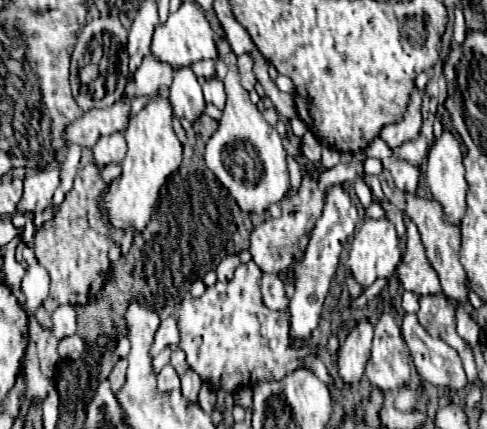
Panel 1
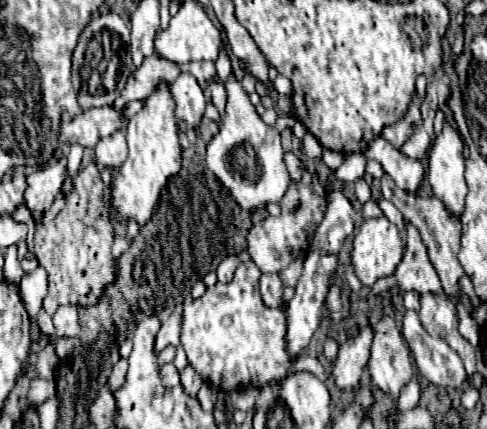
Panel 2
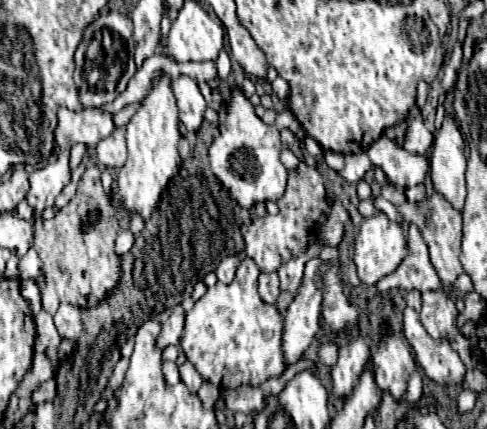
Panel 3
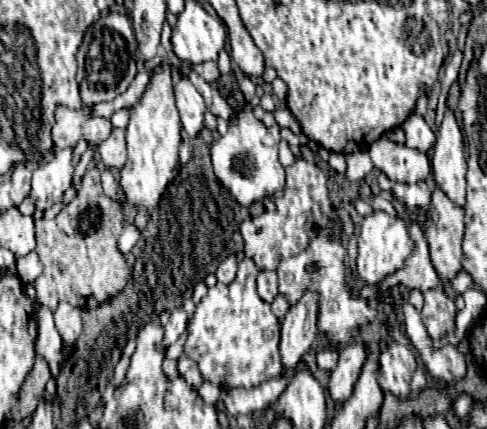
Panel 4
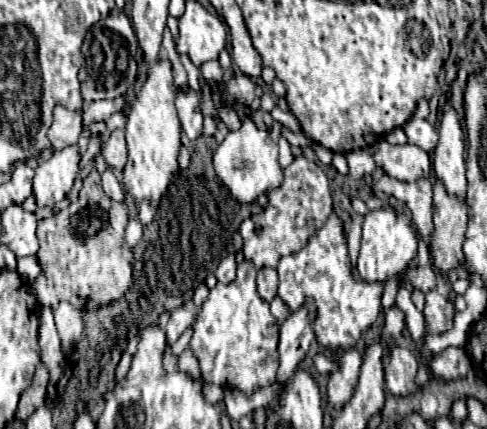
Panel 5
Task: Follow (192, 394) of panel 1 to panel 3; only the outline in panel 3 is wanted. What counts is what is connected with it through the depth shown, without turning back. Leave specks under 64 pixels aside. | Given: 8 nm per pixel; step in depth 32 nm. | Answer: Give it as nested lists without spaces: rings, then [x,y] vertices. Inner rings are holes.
[[[186,362],[184,366],[180,366],[180,378],[182,378],[182,382],[186,384],[186,388],[188,388],[192,394],[198,392],[198,388],[200,388],[200,384],[202,384],[202,378],[200,378],[200,374],[196,372],[196,368],[194,368],[190,362]]]

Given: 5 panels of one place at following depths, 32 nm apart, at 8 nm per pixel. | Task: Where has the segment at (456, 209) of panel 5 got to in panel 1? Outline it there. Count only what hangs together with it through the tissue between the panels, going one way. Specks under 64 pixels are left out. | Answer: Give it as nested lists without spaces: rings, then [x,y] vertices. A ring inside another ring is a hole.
[[[384,168],[380,172],[380,184],[382,184],[382,190],[386,194],[386,198],[398,208],[398,210],[404,210],[418,226],[420,230],[420,236],[422,236],[422,244],[426,248],[426,256],[428,256],[428,262],[432,264],[432,268],[436,270],[438,278],[440,278],[440,286],[442,286],[442,292],[458,302],[458,304],[466,304],[468,302],[468,286],[466,286],[466,272],[464,272],[464,266],[460,264],[460,228],[458,226],[452,226],[452,224],[446,224],[444,218],[442,218],[442,208],[436,200],[420,200],[418,196],[406,196],[402,192],[396,190],[394,182],[392,182],[392,174]]]

